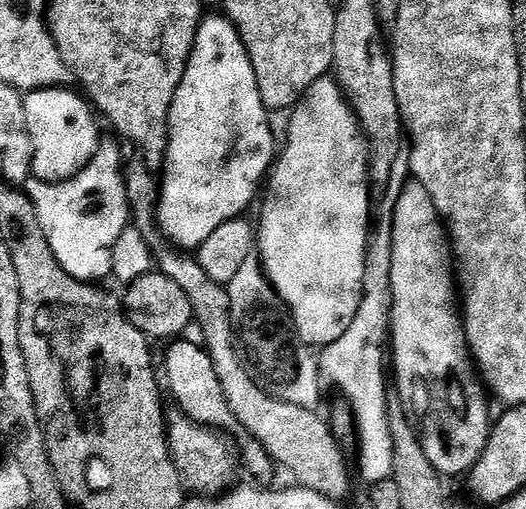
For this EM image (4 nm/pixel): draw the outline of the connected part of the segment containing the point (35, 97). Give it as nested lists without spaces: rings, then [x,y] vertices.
[[[68,87],[34,89],[25,96],[26,121],[34,147],[32,177],[35,180],[70,181],[92,162],[93,155],[100,149],[102,134],[96,126],[97,114],[79,92],[72,91]]]

